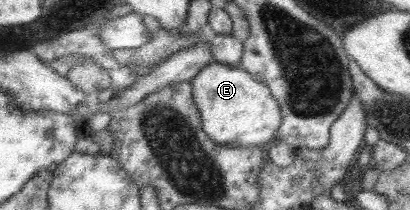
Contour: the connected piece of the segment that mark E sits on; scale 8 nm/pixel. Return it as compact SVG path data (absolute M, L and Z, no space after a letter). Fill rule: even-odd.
M211 62L191 82L193 100L204 133L226 147L262 147L275 144L282 112L270 90L242 67Z

